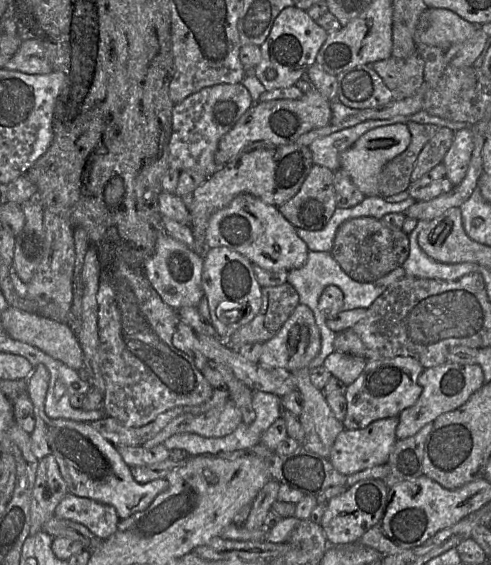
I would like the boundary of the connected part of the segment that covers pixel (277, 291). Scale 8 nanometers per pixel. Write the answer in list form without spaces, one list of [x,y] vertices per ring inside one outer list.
[[[288,282],[264,287],[259,313],[223,341],[235,351],[248,343],[265,343],[278,333],[299,304],[299,294]]]

